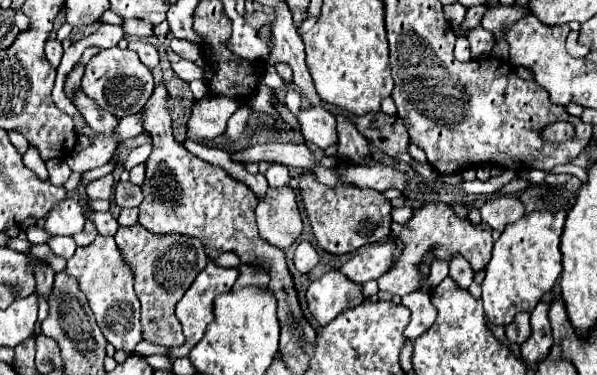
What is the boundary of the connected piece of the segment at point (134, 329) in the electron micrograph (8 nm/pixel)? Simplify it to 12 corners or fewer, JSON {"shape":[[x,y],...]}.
{"shape":[[113,236],[67,260],[107,342],[141,342],[133,272]]}

